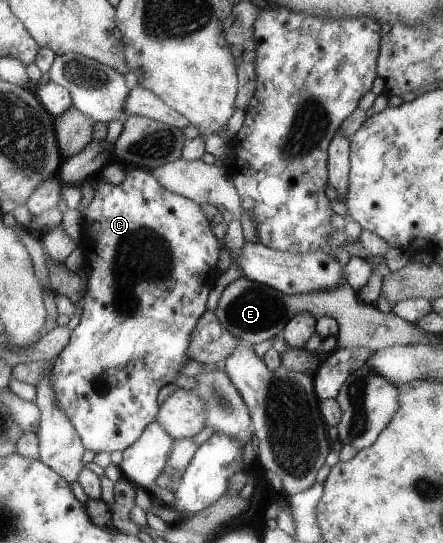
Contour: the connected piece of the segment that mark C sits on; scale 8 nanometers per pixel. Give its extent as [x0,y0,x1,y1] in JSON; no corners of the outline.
[51,166,219,454]

